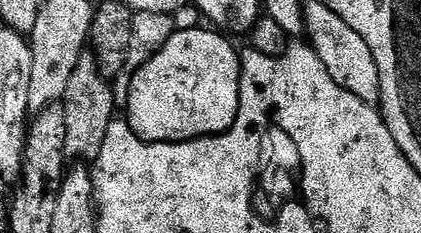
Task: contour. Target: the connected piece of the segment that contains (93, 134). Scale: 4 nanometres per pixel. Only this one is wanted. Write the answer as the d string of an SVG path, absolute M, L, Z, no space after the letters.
M86 53L78 65L74 65L74 74L70 76L70 85L66 85L62 100L66 113L66 152L71 158L73 155L76 161L95 161L100 156L106 129L110 129L112 120L118 115L115 93L113 84L102 77L95 55Z

